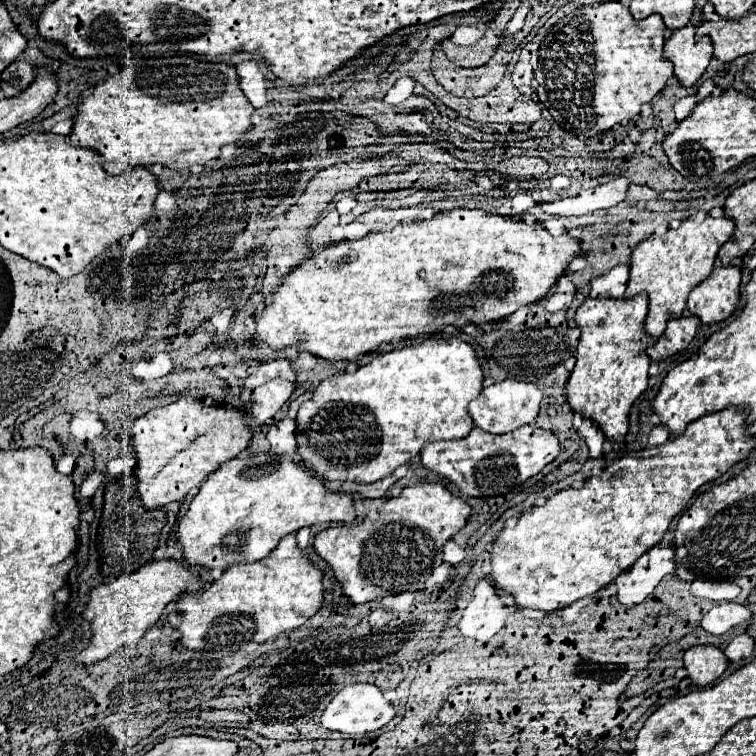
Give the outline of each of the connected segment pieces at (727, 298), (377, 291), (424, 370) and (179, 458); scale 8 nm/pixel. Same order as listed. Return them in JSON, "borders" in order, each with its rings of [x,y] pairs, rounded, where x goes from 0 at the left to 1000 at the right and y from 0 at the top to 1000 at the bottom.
{"borders":[[[[948,351],[943,361],[935,366],[935,372],[930,372],[911,388],[909,409],[933,430],[954,427],[964,422],[964,417],[970,417],[970,411],[975,411],[975,406],[980,403],[978,374],[978,353]]],[[[597,276],[594,282],[578,282],[573,290],[567,292],[554,292],[554,295],[528,295],[520,306],[504,306],[504,308],[488,308],[480,316],[472,319],[454,319],[446,324],[435,324],[427,327],[425,332],[417,332],[411,340],[406,340],[406,345],[401,351],[396,351],[393,356],[385,358],[385,364],[377,369],[374,377],[366,380],[366,385],[361,388],[361,398],[358,403],[351,403],[340,417],[337,417],[337,454],[348,454],[356,456],[358,462],[369,464],[377,459],[390,456],[396,464],[409,464],[417,472],[425,475],[435,475],[435,478],[451,478],[451,475],[472,475],[475,470],[483,467],[493,467],[501,462],[504,454],[515,454],[517,448],[536,448],[536,446],[552,446],[557,440],[583,440],[589,433],[599,430],[604,435],[628,427],[652,427],[652,425],[663,425],[671,422],[676,414],[681,414],[687,406],[708,401],[713,396],[718,396],[724,390],[724,385],[734,377],[734,372],[750,361],[753,348],[771,337],[769,321],[763,316],[758,316],[755,311],[739,311],[731,313],[718,298],[697,298],[689,290],[679,290],[679,287],[663,287],[663,284],[652,284],[636,276]]],[[[597,446],[594,451],[565,448],[554,456],[504,467],[470,493],[440,496],[440,501],[425,504],[417,525],[396,538],[393,602],[406,618],[433,636],[501,636],[528,615],[552,604],[565,583],[615,578],[626,567],[618,536],[636,520],[636,515],[639,488],[631,478],[628,462],[607,446]]],[[[239,525],[226,536],[197,544],[176,562],[181,594],[184,663],[194,673],[216,671],[242,660],[250,647],[263,644],[284,618],[316,602],[332,581],[332,562],[319,541]]]]}

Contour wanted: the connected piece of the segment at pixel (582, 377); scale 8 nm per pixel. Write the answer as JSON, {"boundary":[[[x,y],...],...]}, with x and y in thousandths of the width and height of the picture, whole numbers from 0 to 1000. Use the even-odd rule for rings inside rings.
{"boundary":[[[840,390],[837,396],[774,396],[763,409],[763,430],[769,433],[769,448],[763,456],[763,480],[750,504],[747,530],[761,546],[787,557],[806,583],[821,586],[832,570],[835,536],[856,515],[858,504],[858,472],[856,462],[869,448],[856,446],[851,427],[856,419],[856,390]]]}

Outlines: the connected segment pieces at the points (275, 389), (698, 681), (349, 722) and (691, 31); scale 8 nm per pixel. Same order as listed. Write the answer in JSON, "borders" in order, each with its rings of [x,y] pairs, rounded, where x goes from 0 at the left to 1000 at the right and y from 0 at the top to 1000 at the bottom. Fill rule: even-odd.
{"borders":[[[[358,501],[351,509],[340,512],[335,517],[337,536],[329,541],[332,552],[340,560],[351,560],[374,538],[374,533],[385,525],[388,517],[390,517],[390,507],[377,501]]],[[[946,853],[914,856],[906,861],[903,874],[906,874],[906,885],[911,888],[911,898],[925,909],[935,909],[946,903],[962,882],[959,864]]],[[[470,903],[459,906],[454,914],[448,914],[440,927],[433,933],[430,943],[425,946],[425,959],[435,967],[451,967],[462,972],[480,972],[488,967],[499,967],[509,962],[522,948],[520,933],[507,922],[507,917],[488,903]]],[[[909,33],[890,41],[890,46],[880,54],[877,75],[890,83],[898,110],[903,115],[914,115],[933,97],[943,75],[943,62],[935,49],[919,52],[919,36]]]]}

